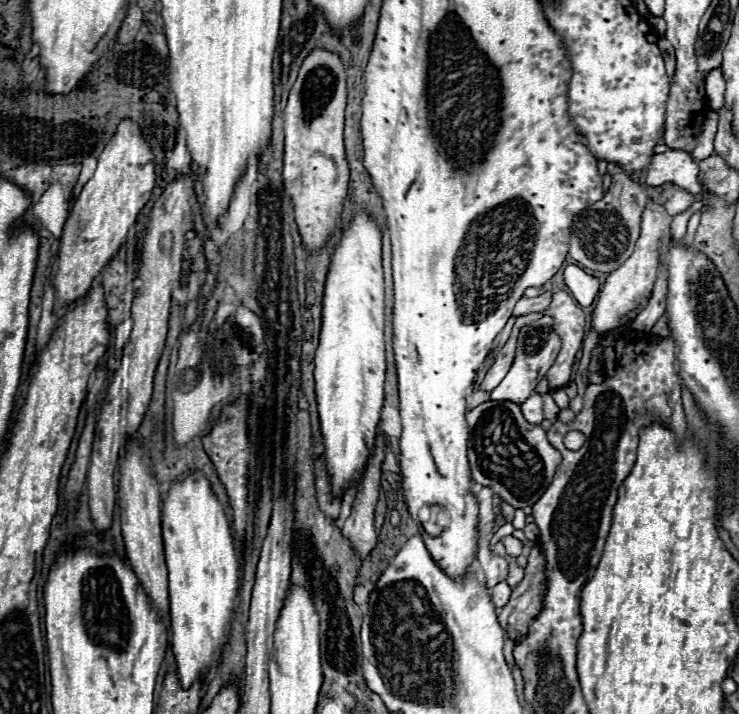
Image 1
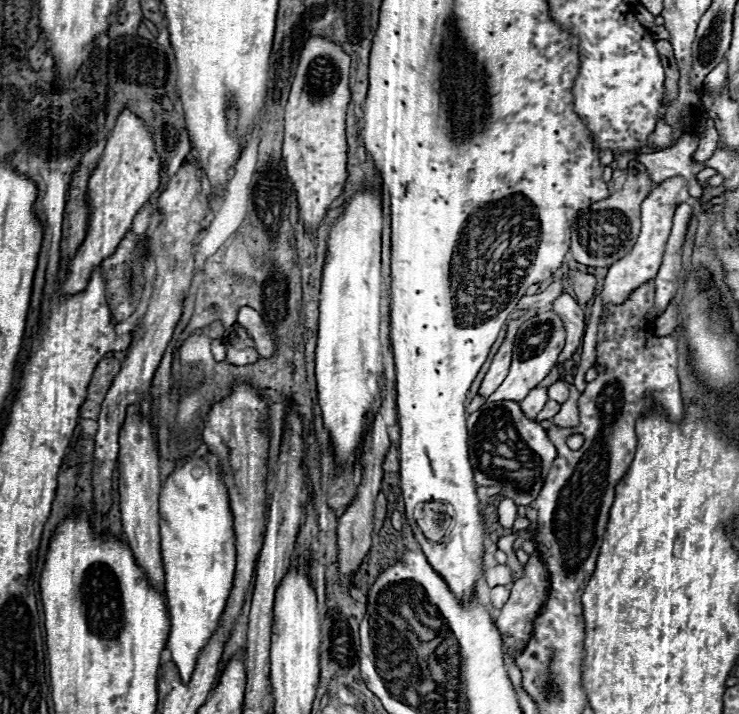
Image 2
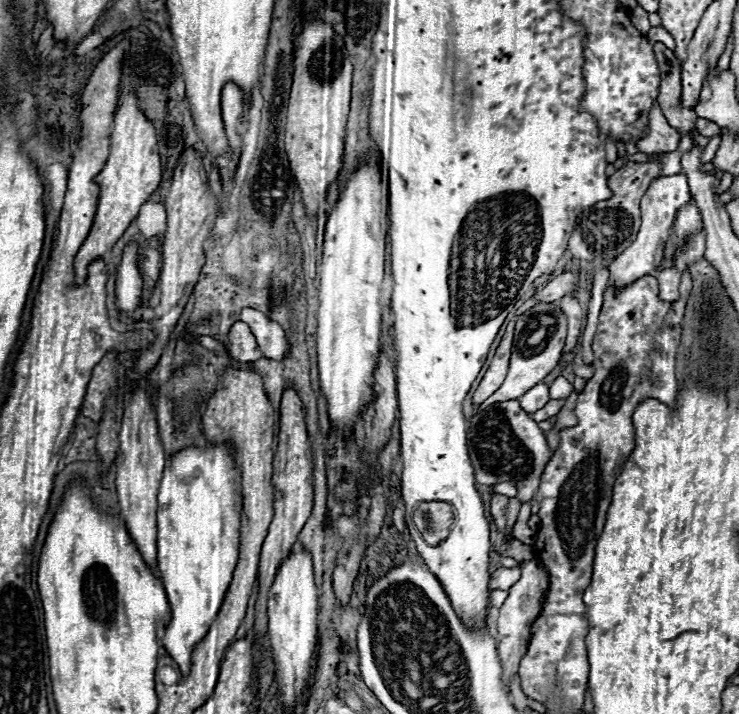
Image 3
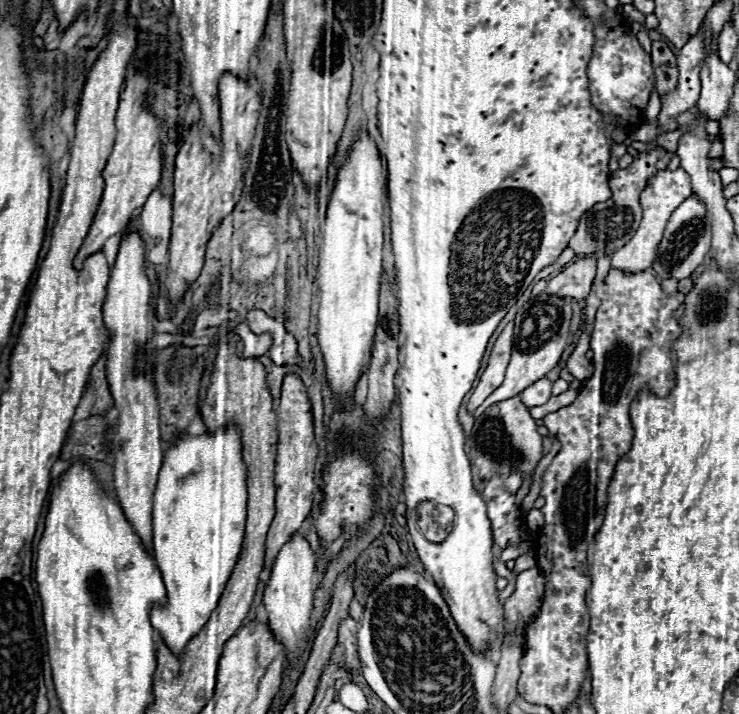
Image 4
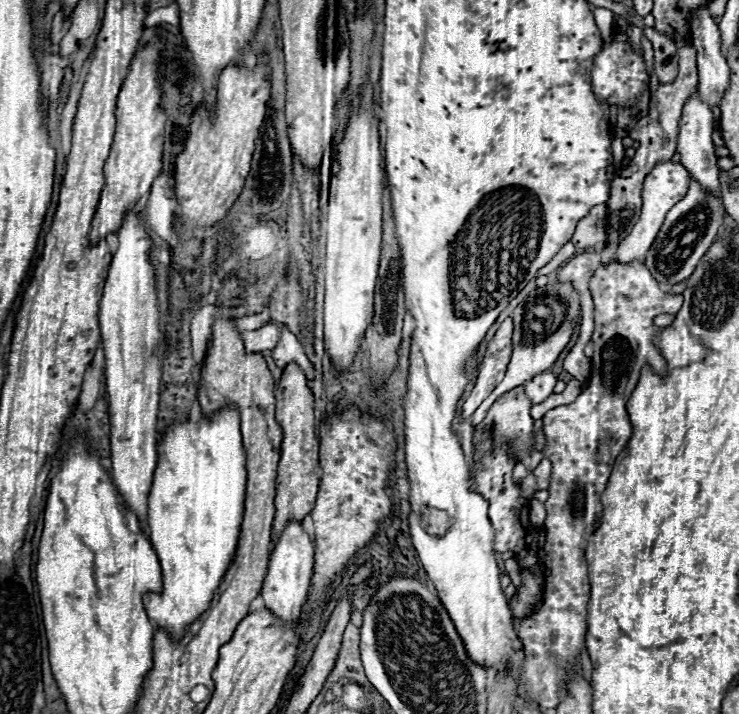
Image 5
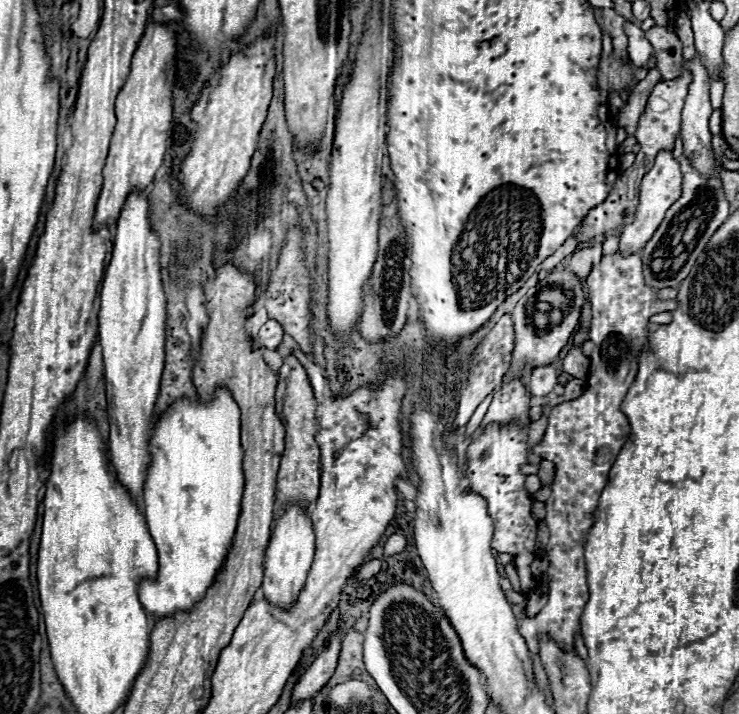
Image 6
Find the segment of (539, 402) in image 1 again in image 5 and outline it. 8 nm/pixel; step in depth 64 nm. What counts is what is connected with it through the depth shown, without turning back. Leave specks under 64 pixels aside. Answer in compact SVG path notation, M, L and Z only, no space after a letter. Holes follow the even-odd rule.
M544 370L544 372L536 374L530 382L526 382L524 388L526 388L526 394L528 394L528 398L532 400L532 404L544 402L544 400L552 394L552 388L554 388L556 380L558 380L558 378L556 378L550 370Z

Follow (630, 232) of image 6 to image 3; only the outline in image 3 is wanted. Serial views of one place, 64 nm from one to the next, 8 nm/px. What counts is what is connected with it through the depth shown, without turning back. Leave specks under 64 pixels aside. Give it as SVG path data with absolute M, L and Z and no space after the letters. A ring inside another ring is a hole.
M672 174L672 176L658 176L652 180L650 188L642 196L642 226L636 240L610 262L610 284L612 286L626 286L626 282L634 282L646 274L654 274L658 270L658 262L662 260L662 246L668 238L668 230L672 226L674 214L678 206L692 200L688 178L686 174Z

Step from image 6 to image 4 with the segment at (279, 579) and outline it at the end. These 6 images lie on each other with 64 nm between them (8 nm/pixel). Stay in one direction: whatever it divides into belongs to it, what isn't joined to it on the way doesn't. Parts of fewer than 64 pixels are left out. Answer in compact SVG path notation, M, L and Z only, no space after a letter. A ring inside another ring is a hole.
M294 532L290 540L280 548L268 584L264 588L264 606L268 612L268 624L276 634L276 638L286 646L290 662L298 660L306 648L306 630L310 626L310 612L314 600L314 586L312 586L314 570L316 570L314 550L300 532Z

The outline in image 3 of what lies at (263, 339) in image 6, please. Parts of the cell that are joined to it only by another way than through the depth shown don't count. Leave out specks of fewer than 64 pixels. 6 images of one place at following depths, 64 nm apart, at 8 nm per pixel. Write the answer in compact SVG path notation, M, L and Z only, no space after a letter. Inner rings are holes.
M236 322L228 334L228 354L238 362L254 362L262 358L262 350L256 344L254 334L242 322Z

